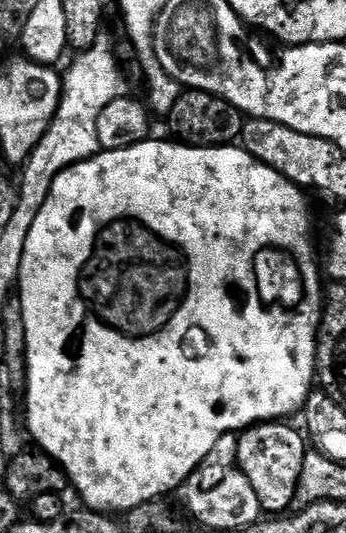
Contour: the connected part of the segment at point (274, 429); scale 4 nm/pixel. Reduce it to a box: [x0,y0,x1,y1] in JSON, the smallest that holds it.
[237,421,308,513]

